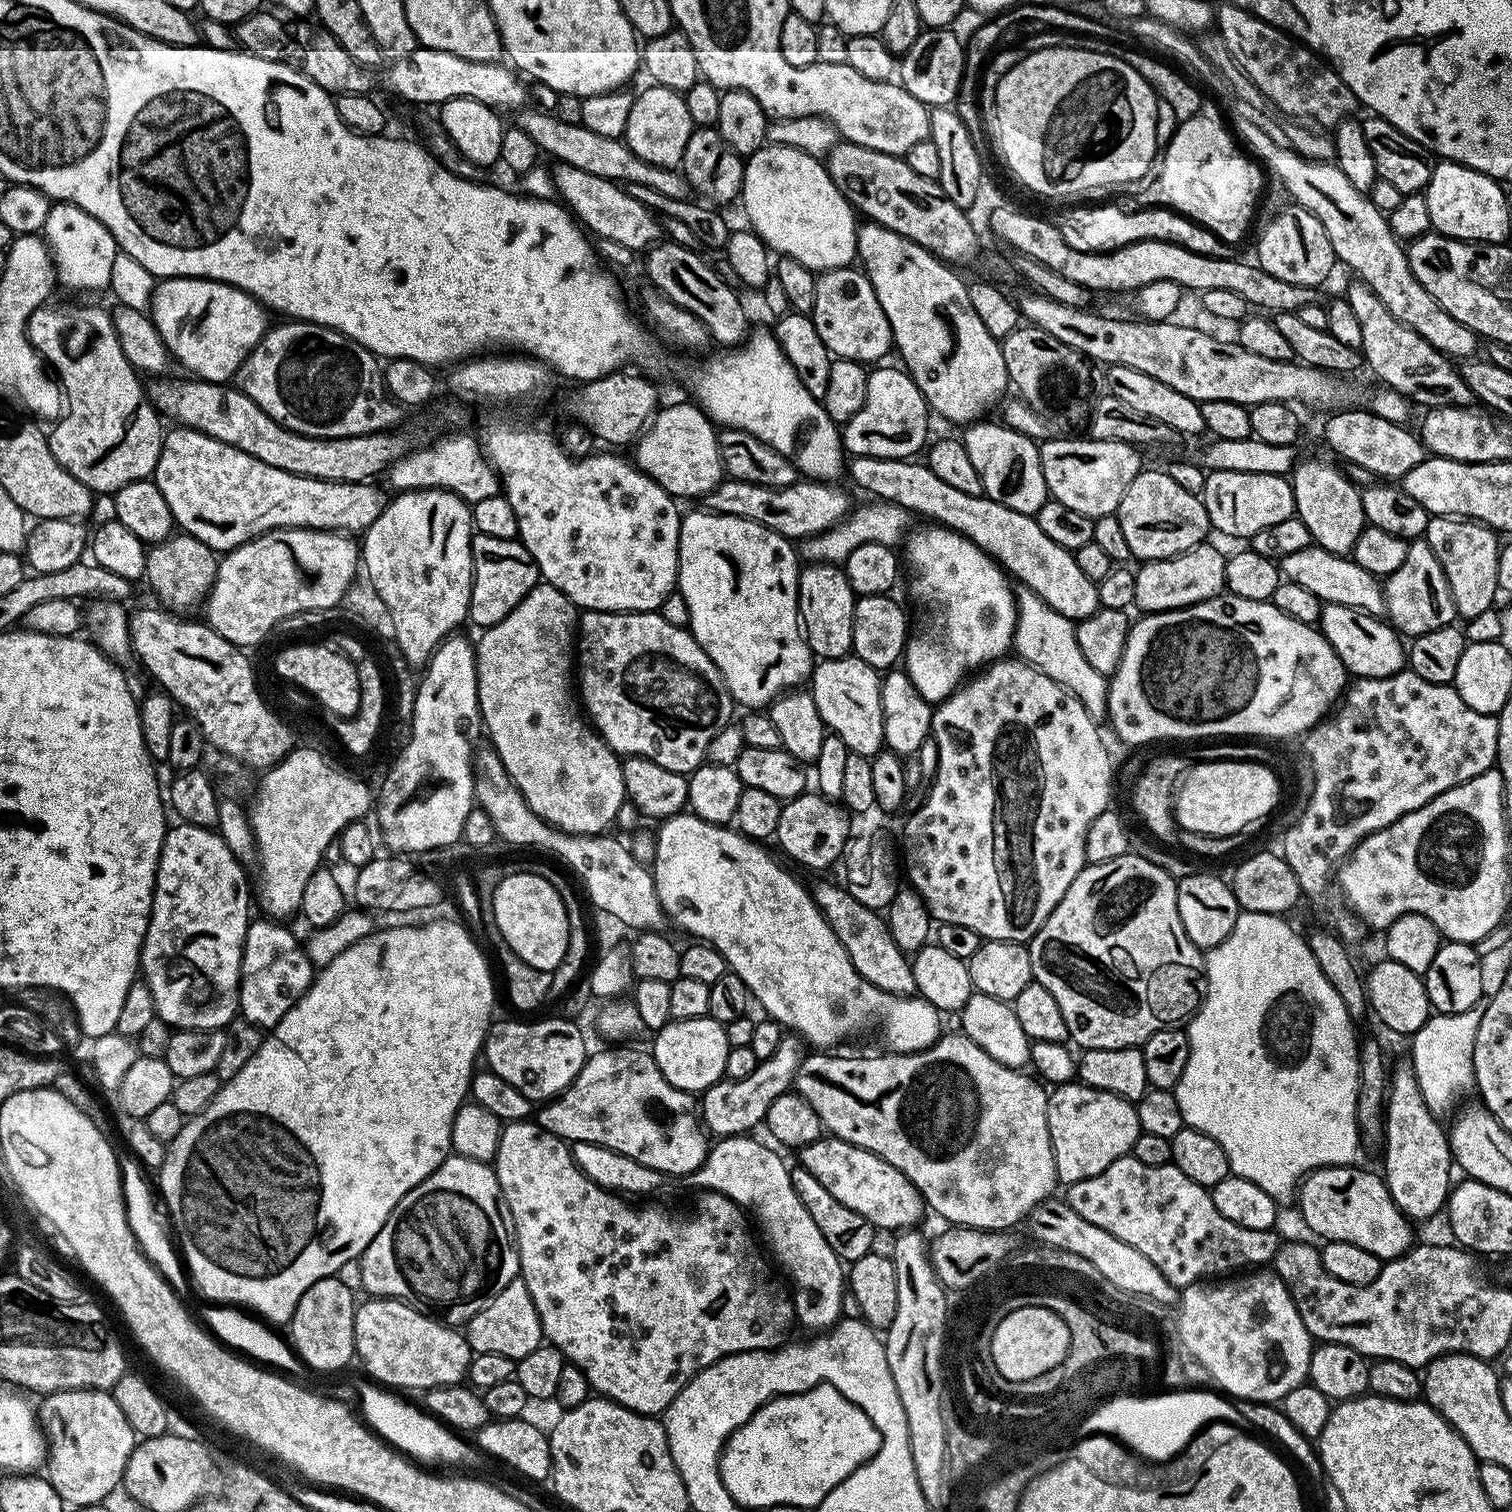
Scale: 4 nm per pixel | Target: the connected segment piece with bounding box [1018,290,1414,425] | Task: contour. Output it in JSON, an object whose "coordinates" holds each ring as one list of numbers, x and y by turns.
{"coordinates":[[1028,290,1024,297,1019,297,1018,307,1021,317,1031,327,1046,330,1058,338,1058,342,1066,342,1089,361,1104,364,1103,366,1130,366,1130,370,1142,370,1142,374,1150,374,1150,378,1158,378,1158,382,1166,382,1178,394,1186,394,1197,402,1205,400,1225,400,1226,402,1238,402,1245,406,1261,404,1262,402,1278,402,1289,406,1305,404,1308,408,1328,408,1327,410,1356,409,1378,414,1378,418,1386,418,1386,422,1407,425,1408,419,1414,411,1413,405,1402,394,1398,394,1393,388,1375,386,1376,388,1359,388,1356,384,1347,384,1343,375,1327,372,1321,368,1311,368,1309,364,1297,362,1295,359,1286,362,1274,362,1270,358,1261,358,1259,354,1250,354,1240,344,1231,339,1219,340,1208,332,1199,332,1196,328,1187,328,1184,324,1169,322,1167,320,1115,320,1112,316,1099,316,1096,312,1090,312,1087,307,1075,308,1063,302,1055,301,1039,291]]}

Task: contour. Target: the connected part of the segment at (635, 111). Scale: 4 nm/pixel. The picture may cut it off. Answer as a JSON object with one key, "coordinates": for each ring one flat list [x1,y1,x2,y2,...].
{"coordinates":[[649,83,647,87,635,93,622,139,630,150,634,150,634,154,638,154,638,158,642,158,642,162,650,162,650,166,679,169,682,154,686,154,686,142,690,142,694,127,690,110,686,110,681,93,654,83]]}

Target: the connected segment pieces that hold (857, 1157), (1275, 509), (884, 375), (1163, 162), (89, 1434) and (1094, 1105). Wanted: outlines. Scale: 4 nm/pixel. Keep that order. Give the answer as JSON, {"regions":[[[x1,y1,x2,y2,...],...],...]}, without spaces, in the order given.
{"regions":[[[821,1138,799,1149,798,1156,803,1168,810,1170,810,1174,814,1174,814,1178,818,1178,818,1182,822,1182,822,1186,826,1186,826,1190,830,1190,830,1194,842,1202,842,1206,858,1210,858,1214,875,1224,877,1229,908,1230,919,1225,916,1223,926,1213,924,1198,910,1182,910,1178,906,1178,902,1170,890,1166,890,1162,878,1158,870,1150,845,1140]],[[1209,471,1204,478,1202,499,1209,525,1224,536,1251,538,1258,530,1266,530,1266,526,1286,522,1296,510,1291,483,1274,474]],[[876,366,869,371,866,382,866,402,862,402,862,410,858,410,858,414,854,414,854,418,850,418,850,422,843,425,844,451,852,456,870,458,891,460,912,458,920,447,921,449,925,447,929,439,930,409,918,386,903,367,884,367]],[[1201,110,1189,120,1179,121,1172,141,1159,157,1160,173,1148,188,1148,196,1152,199,1149,201,1159,201,1161,205,1186,214,1189,220,1209,228,1225,244,1235,246,1245,239,1242,230,1250,230,1246,222,1254,222,1254,217,1242,208,1242,204,1258,204,1265,173,1255,159,1246,162,1246,154,1240,150,1241,145,1234,136,1232,141,1227,126,1207,112]],[[75,1388,50,1392,38,1404,38,1423,46,1441,46,1478,58,1490,65,1505,77,1504,83,1510,91,1504,104,1504,107,1495,122,1484,126,1462,138,1443,135,1430,126,1422,126,1414,118,1407,111,1391,98,1388]],[[1079,1082,1063,1083,1051,1089,1048,1097,1048,1129,1054,1154,1056,1179,1067,1186,1074,1182,1082,1182,1086,1178,1094,1178,1094,1174,1102,1174,1110,1162,1129,1155,1134,1142,1140,1137,1140,1123,1133,1101,1123,1100,1118,1094,1110,1094,1106,1090,1091,1088,1089,1084]]]}

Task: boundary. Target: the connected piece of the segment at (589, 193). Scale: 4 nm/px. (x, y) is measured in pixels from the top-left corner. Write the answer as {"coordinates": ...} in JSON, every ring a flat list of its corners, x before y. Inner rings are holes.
{"coordinates":[[557,163,551,173,555,193,560,194,559,199,568,211,593,237,629,248,634,254,643,253,661,239,662,224,657,213,630,195,617,181,598,178,598,174,586,174,586,170,578,170,578,166,561,163]]}

